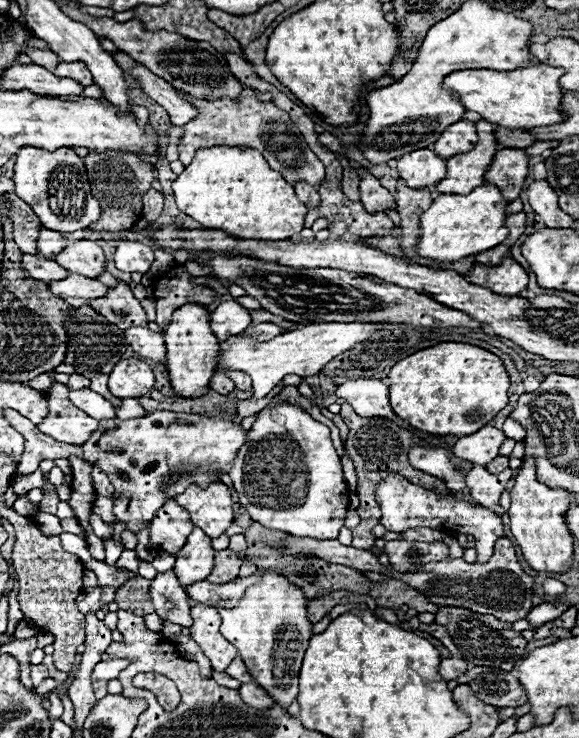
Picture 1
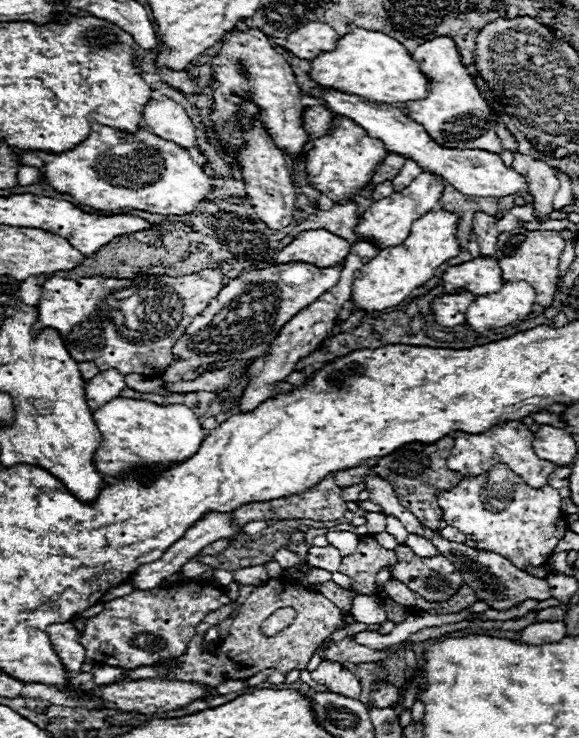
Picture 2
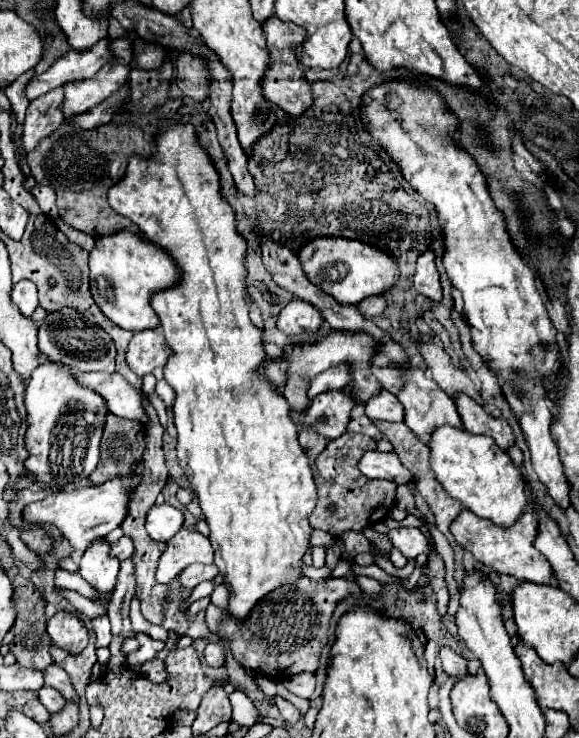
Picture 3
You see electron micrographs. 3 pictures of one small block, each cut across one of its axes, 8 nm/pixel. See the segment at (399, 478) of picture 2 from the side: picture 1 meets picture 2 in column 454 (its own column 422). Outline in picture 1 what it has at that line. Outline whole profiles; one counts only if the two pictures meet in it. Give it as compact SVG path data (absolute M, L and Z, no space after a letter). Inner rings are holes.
M342 404L340 416L344 418L344 422L350 428L350 434L348 434L348 440L346 440L346 450L348 450L348 456L352 458L352 462L356 466L356 474L358 474L358 498L360 498L360 506L356 510L358 510L362 522L354 528L352 546L370 550L374 546L374 540L376 540L372 536L372 528L380 520L380 506L374 500L374 486L376 486L376 482L380 482L382 478L386 478L386 474L402 474L404 478L412 480L414 484L438 490L444 496L450 494L450 490L446 490L446 486L444 486L442 480L438 480L434 476L428 476L428 474L424 474L424 472L420 472L420 470L416 470L416 468L412 468L408 464L408 448L410 448L410 444L418 442L418 438L414 438L408 430L402 430L400 426L396 426L394 422L390 422L386 418L360 418L358 414L354 414L354 410L352 410L350 404Z

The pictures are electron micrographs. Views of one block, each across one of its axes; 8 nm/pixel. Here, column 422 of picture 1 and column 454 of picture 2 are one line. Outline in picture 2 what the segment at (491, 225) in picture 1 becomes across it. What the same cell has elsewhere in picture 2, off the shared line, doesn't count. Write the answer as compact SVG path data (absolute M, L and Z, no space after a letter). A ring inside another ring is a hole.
M432 210L428 214L422 214L418 220L412 222L410 238L406 238L400 246L384 248L382 254L372 258L362 270L358 270L354 278L354 292L352 298L356 302L356 308L362 308L366 312L378 312L384 308L392 308L400 304L412 290L426 284L436 268L444 264L446 260L458 256L460 242L456 236L460 216L448 210Z

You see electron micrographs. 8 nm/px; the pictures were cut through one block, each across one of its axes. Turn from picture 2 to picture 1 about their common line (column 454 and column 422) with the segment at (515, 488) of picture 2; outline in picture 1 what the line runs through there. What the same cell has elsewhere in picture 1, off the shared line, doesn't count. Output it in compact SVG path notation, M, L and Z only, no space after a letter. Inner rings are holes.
M390 474L384 480L378 482L376 492L374 492L382 516L380 524L388 532L406 532L414 528L432 528L432 530L454 530L460 534L472 534L475 538L475 549L477 552L477 562L486 562L492 554L494 542L498 538L504 538L504 526L500 526L500 516L478 506L470 494L464 494L462 498L456 496L442 496L434 490L416 486L408 482L400 474Z

